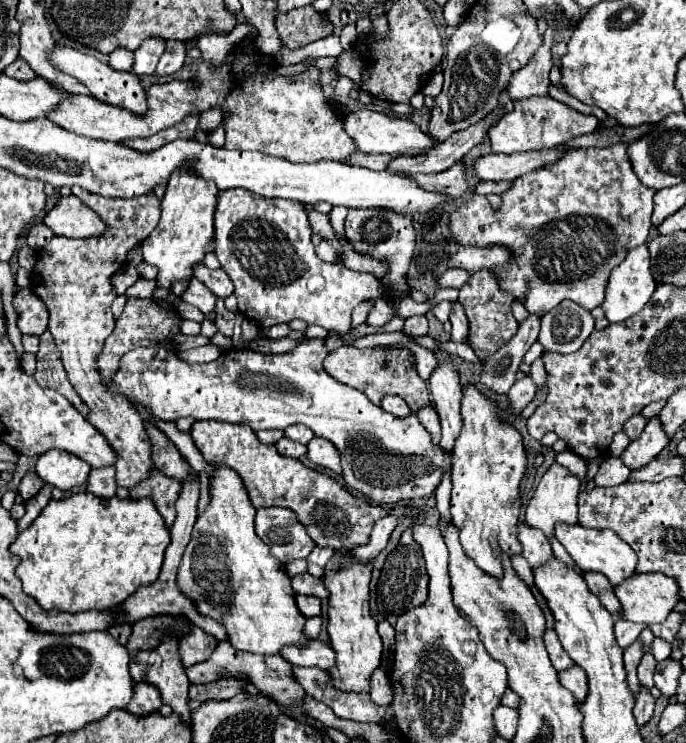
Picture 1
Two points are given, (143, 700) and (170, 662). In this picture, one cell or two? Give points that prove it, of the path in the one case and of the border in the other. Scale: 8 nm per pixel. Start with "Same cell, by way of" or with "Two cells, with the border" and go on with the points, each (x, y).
Two cells, with the border (135, 683), (145, 683), (157, 687), (160, 690), (163, 704)

